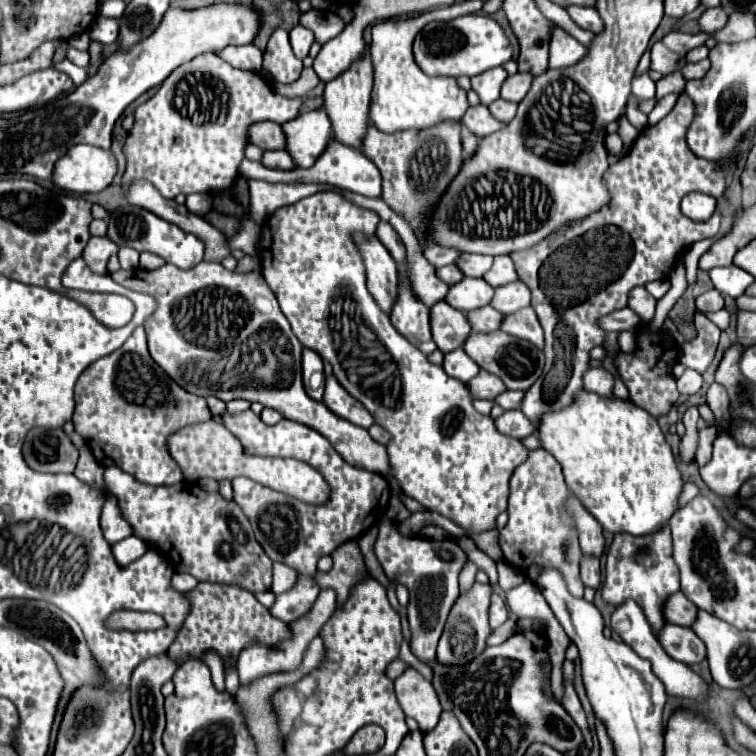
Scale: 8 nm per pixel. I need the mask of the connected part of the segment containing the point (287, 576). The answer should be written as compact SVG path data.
M273 562L273 584L271 584L271 592L275 595L281 592L287 592L293 584L297 584L299 580L299 572L293 570L287 564L281 562Z

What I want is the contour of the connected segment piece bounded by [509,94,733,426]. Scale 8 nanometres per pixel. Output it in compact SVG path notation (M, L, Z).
M679 94L675 108L655 126L647 126L643 134L637 136L627 154L611 164L603 174L603 184L609 188L609 206L599 212L589 214L585 220L565 224L565 228L557 230L553 236L541 240L533 248L511 252L509 258L515 264L517 276L531 290L531 306L537 312L537 318L545 330L545 356L547 364L541 378L525 392L521 412L537 426L541 414L561 410L563 406L573 402L575 392L583 388L583 372L589 364L589 350L599 346L605 338L605 332L597 326L597 318L621 310L627 306L629 290L635 286L643 286L651 280L665 280L673 270L679 256L683 256L689 246L703 238L715 238L719 232L721 218L709 218L707 222L693 222L685 218L679 210L679 202L689 192L701 192L715 198L723 195L727 188L727 180L733 172L721 172L717 164L709 160L701 160L695 156L685 140L685 128L689 128L689 120L693 118L693 102L689 96Z

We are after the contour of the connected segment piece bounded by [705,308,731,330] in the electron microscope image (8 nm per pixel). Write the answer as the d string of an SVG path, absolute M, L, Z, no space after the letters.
M723 308L723 310L719 310L719 312L709 312L709 314L705 314L713 324L717 324L721 330L725 330L727 326L729 326L729 322L731 322L731 314Z

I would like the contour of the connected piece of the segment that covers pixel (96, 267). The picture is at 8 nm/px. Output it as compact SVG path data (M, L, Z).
M93 236L93 238L87 242L87 246L85 246L81 258L89 264L89 268L91 268L93 272L105 274L105 272L107 272L107 260L109 260L109 256L111 256L113 252L117 252L117 250L119 250L119 246L113 244L107 236L103 236L103 238L95 238L95 236Z

